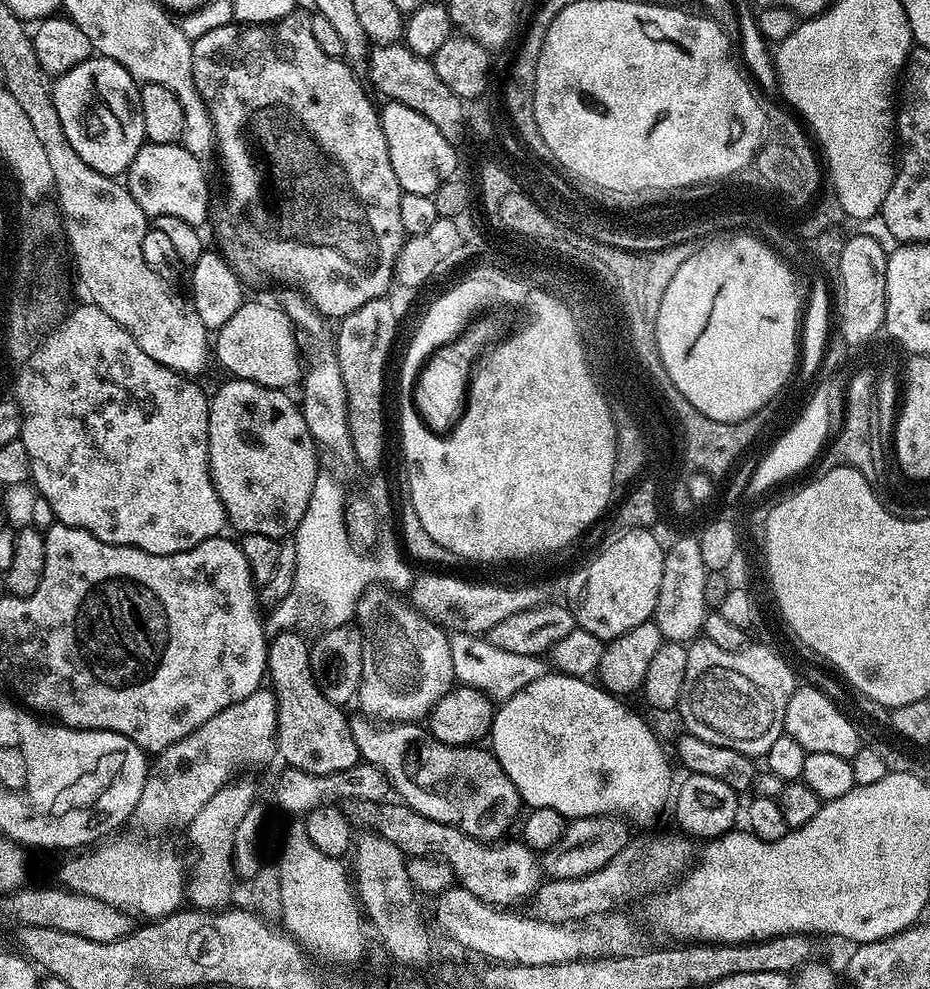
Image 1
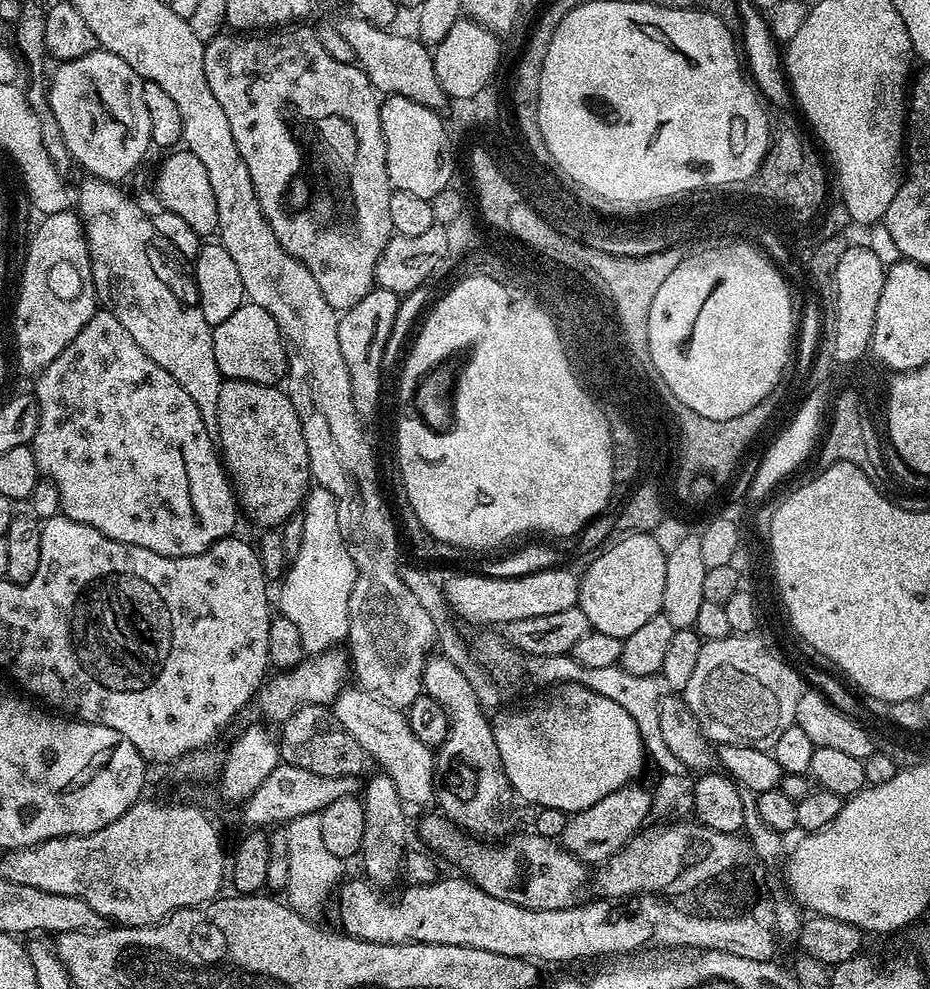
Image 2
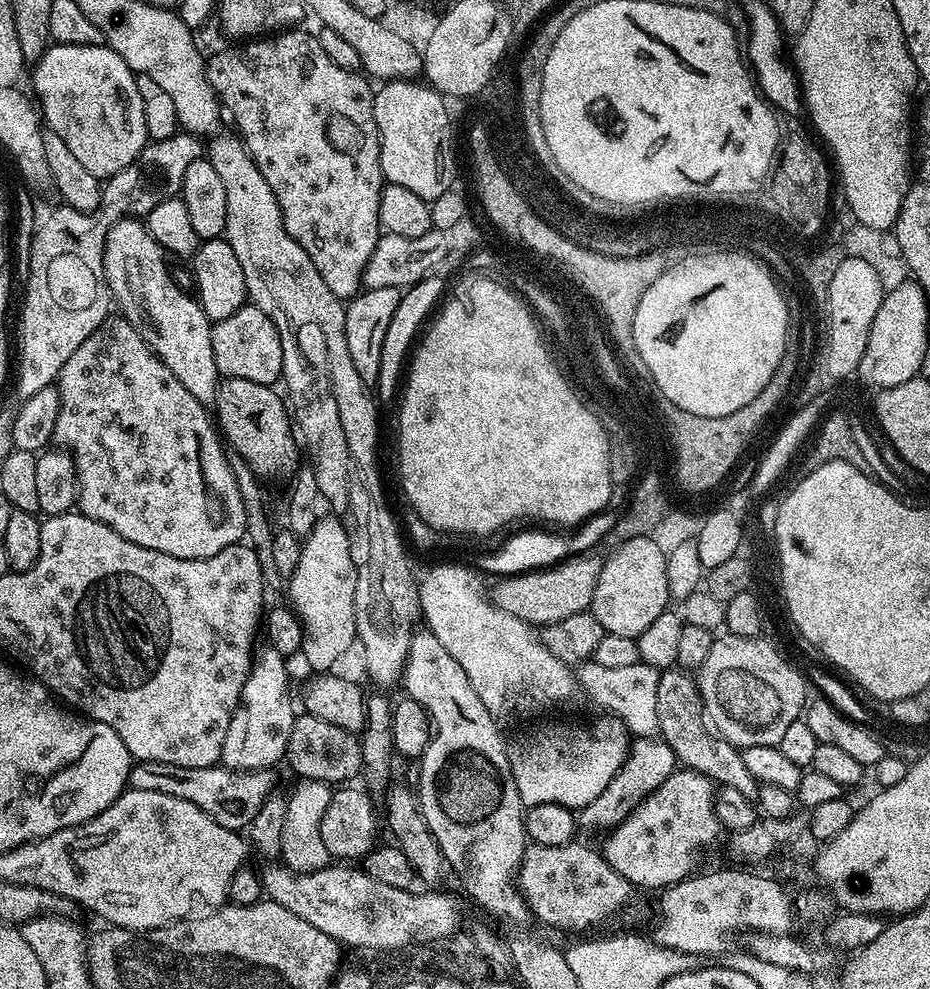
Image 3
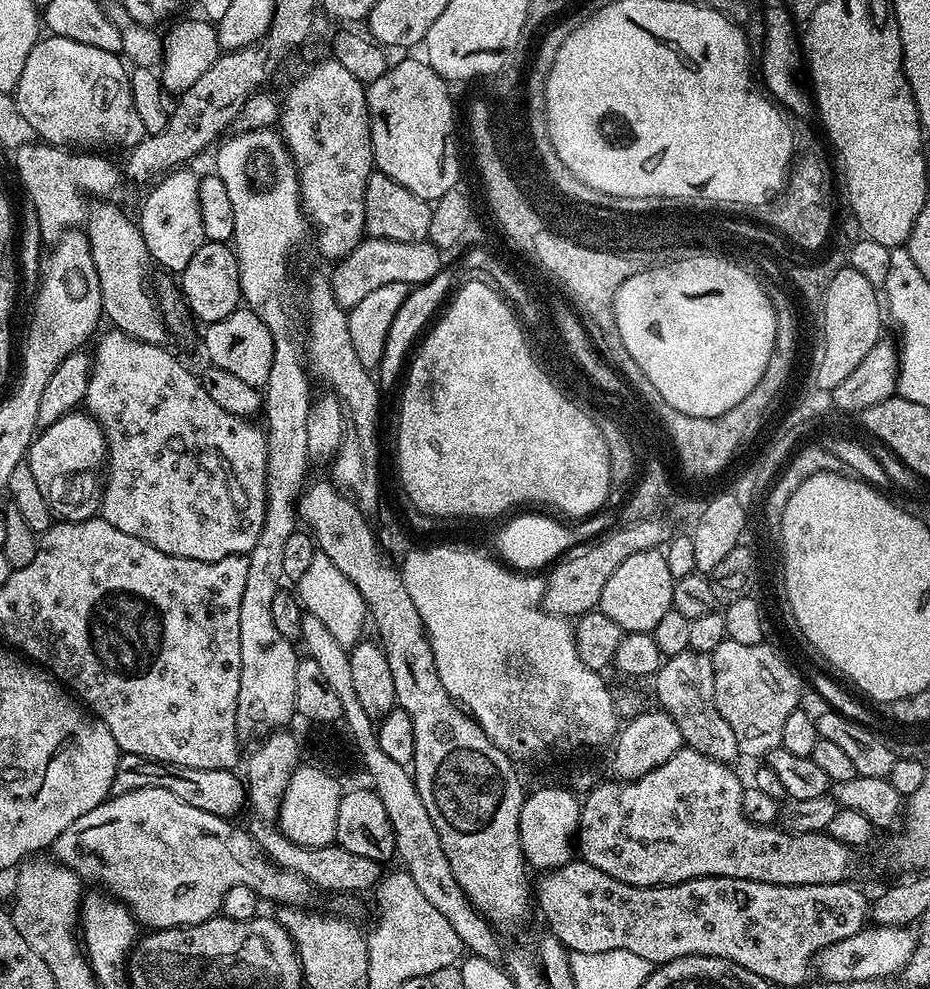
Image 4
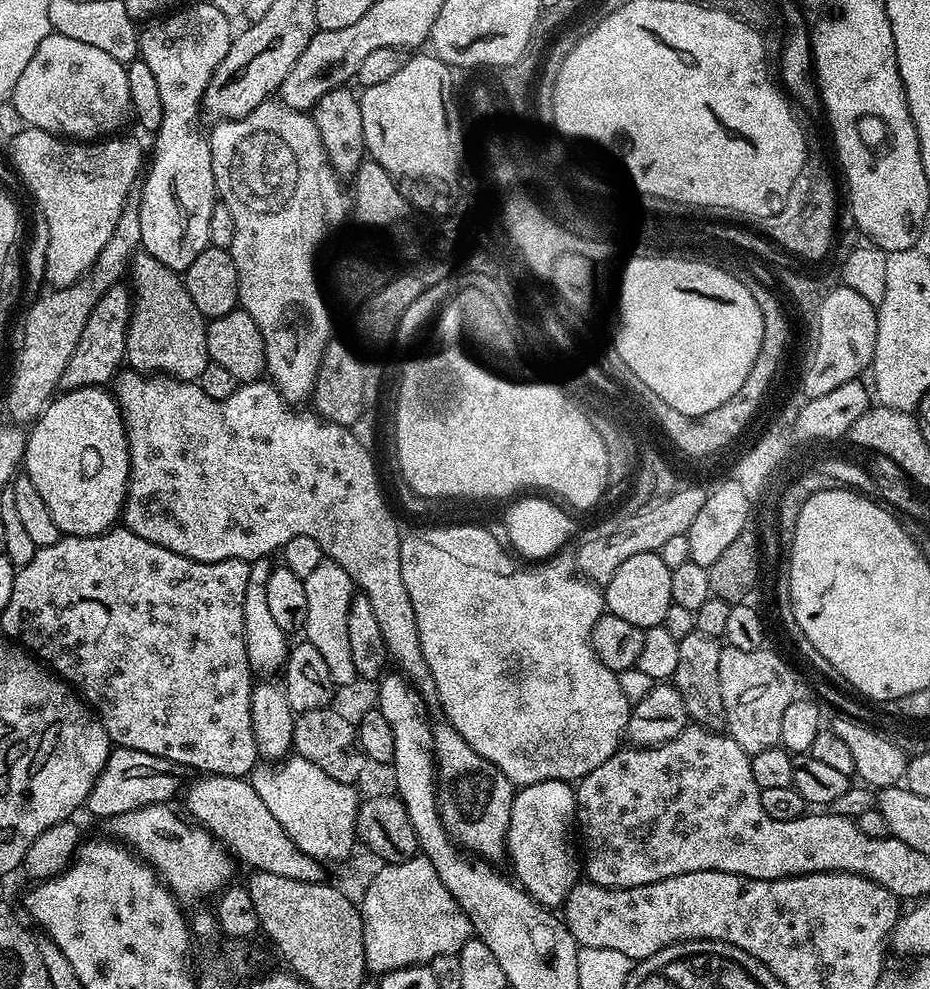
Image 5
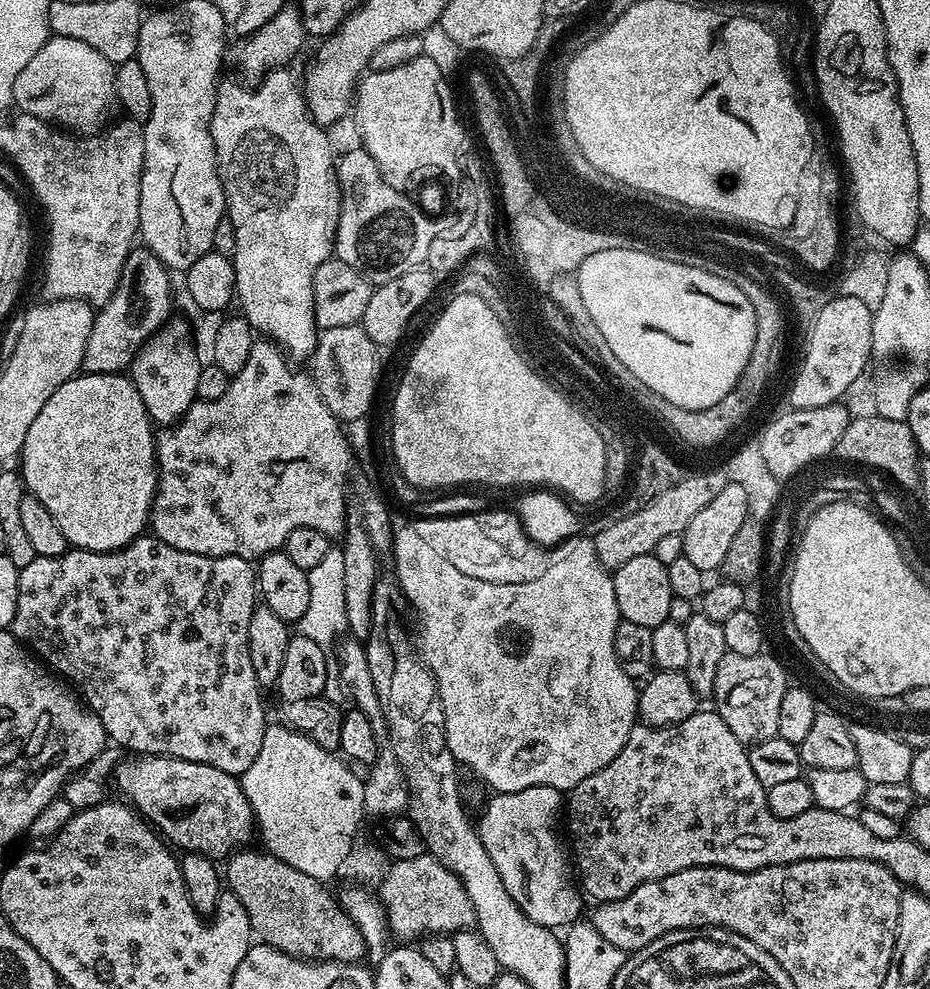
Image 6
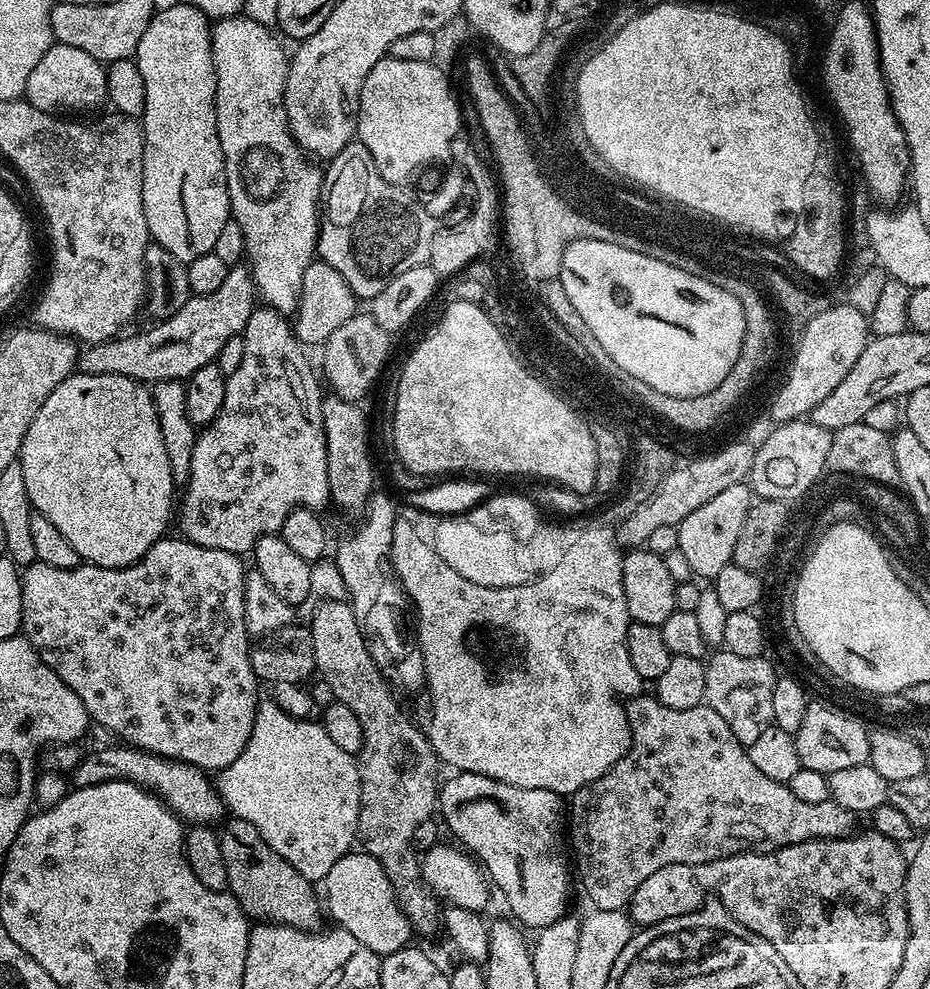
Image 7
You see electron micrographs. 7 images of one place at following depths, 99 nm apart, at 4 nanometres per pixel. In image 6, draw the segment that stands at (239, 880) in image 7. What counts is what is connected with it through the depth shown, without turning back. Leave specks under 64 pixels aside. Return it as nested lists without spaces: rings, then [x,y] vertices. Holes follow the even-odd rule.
[[[248,846],[226,860],[227,887],[246,906],[253,933],[263,943],[302,960],[363,961],[366,949],[362,934],[358,934],[358,926],[350,922],[334,892],[332,896],[329,885],[286,866],[267,850],[259,851]]]

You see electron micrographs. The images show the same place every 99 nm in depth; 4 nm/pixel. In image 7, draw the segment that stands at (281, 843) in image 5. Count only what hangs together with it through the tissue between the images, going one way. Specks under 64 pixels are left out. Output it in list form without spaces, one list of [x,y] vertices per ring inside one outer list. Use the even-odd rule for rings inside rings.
[[[108,744],[94,750],[96,751],[89,755],[83,755],[81,761],[73,768],[70,774],[73,787],[85,788],[87,785],[98,785],[112,780],[134,781],[141,788],[156,793],[185,823],[210,826],[216,824],[216,821],[219,823],[225,815],[223,800],[213,781],[206,778],[207,773],[203,769],[178,760],[169,760],[164,756],[155,756],[131,745]]]

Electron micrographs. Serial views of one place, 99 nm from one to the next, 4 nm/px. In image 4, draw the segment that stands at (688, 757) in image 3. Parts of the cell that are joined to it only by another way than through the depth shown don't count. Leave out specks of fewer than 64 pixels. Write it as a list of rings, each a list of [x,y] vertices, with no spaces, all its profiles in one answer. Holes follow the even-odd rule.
[[[688,649],[667,657],[653,677],[652,683],[659,702],[657,705],[674,718],[687,747],[727,764],[735,763],[734,760],[741,757],[734,730],[717,710],[714,698],[714,668],[709,653]]]

